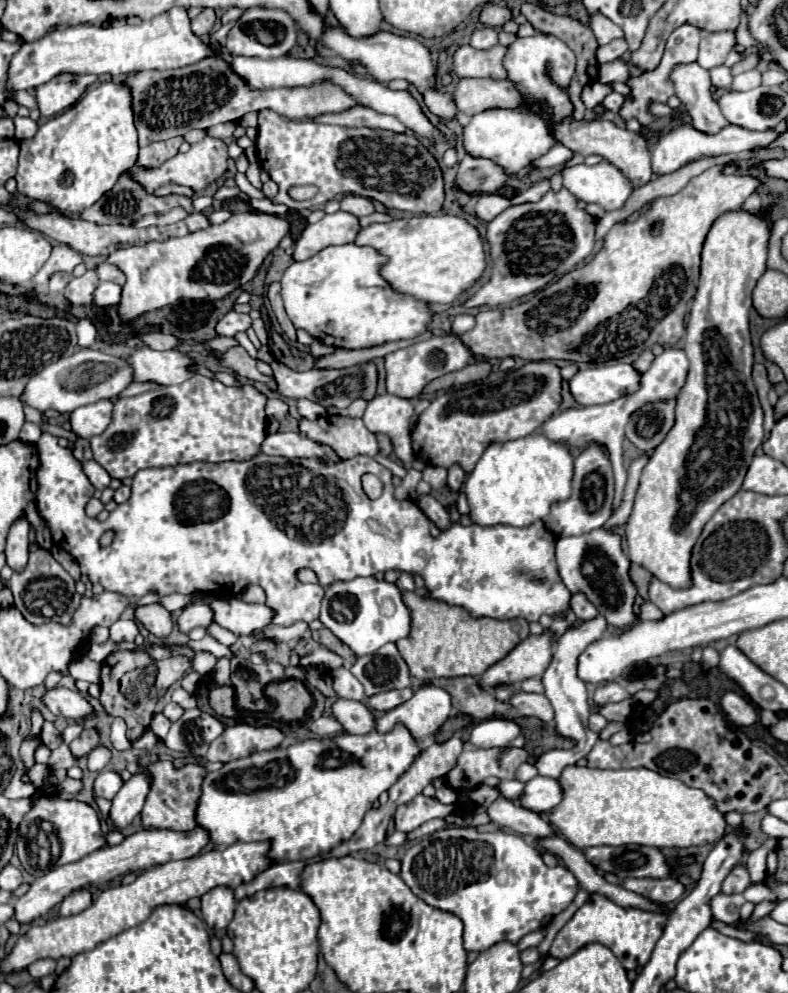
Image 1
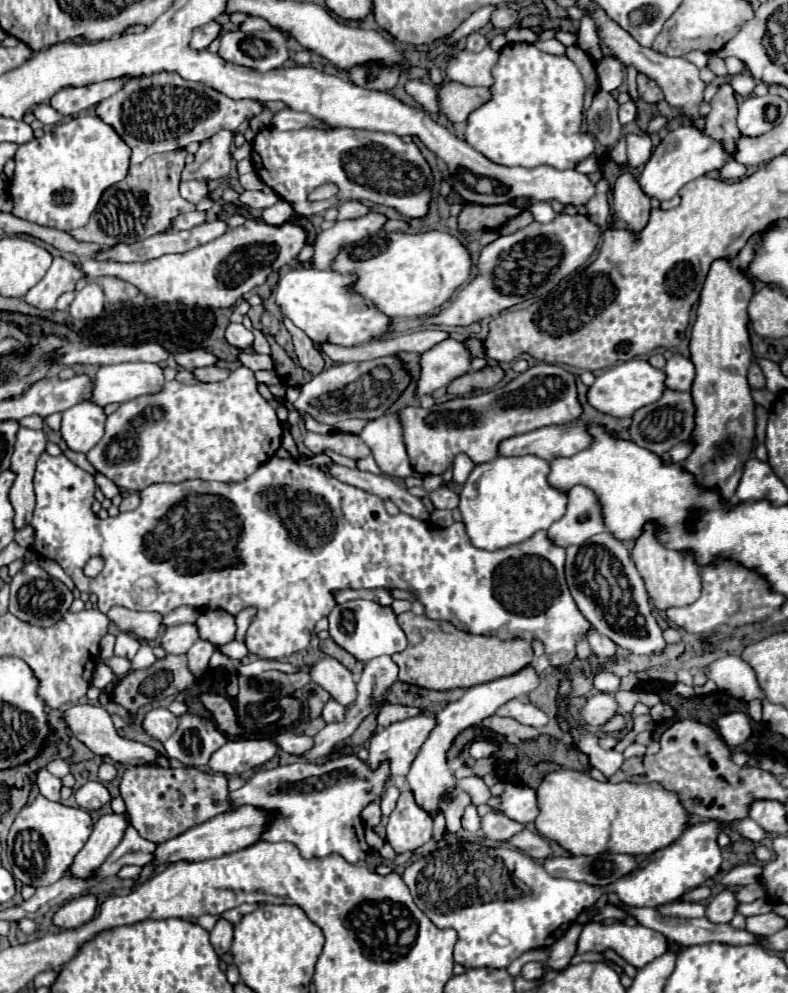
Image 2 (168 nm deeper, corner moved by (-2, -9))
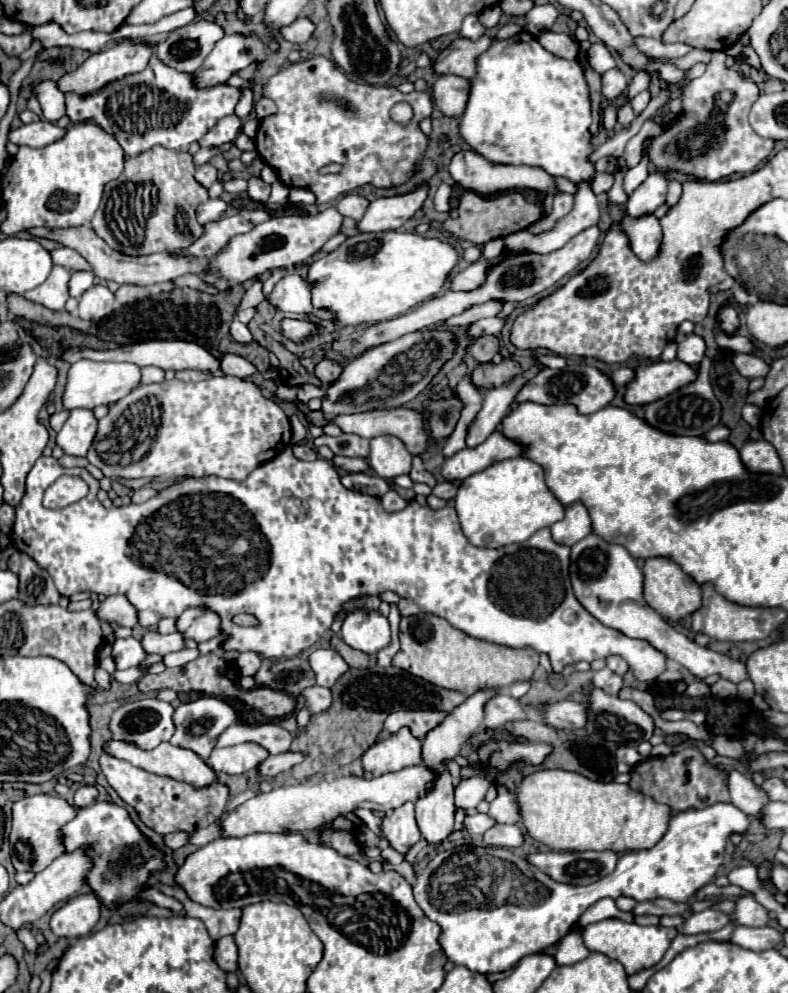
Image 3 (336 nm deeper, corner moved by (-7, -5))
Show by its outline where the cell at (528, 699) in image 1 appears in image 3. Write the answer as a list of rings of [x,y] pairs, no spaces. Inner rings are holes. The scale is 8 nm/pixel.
[[[499,691],[485,705],[485,723],[483,725],[487,729],[499,729],[507,721],[521,721],[521,719],[527,719],[525,707],[517,699],[513,699],[511,695],[507,695],[503,691]]]

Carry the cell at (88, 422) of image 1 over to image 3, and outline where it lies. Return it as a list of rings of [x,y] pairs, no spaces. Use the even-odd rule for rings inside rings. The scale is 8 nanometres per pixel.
[[[73,409],[63,429],[57,433],[57,445],[67,455],[87,455],[97,433],[97,419],[91,409]]]

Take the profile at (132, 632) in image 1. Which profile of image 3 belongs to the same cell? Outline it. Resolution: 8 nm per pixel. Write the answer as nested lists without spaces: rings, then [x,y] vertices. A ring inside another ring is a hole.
[[[127,637],[127,639],[117,639],[113,643],[113,659],[117,669],[129,669],[139,665],[141,661],[145,661],[147,653],[143,649],[143,645],[135,639],[135,637]]]

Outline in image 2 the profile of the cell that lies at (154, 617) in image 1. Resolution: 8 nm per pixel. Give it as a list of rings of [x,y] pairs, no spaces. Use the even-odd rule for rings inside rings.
[[[112,607],[106,615],[124,633],[134,633],[136,637],[146,641],[158,639],[162,627],[160,613],[150,613],[150,611],[144,613],[144,611],[130,611],[126,607]]]

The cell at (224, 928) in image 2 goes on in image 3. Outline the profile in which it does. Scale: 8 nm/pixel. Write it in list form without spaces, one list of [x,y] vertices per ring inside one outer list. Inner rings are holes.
[[[225,935],[217,941],[215,945],[215,961],[217,965],[229,973],[229,971],[237,971],[237,945],[233,935]]]

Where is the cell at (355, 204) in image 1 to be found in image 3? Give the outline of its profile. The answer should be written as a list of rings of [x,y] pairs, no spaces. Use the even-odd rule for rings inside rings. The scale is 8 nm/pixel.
[[[345,195],[339,203],[337,203],[337,211],[345,217],[351,217],[355,221],[359,221],[367,209],[369,201],[361,195]]]

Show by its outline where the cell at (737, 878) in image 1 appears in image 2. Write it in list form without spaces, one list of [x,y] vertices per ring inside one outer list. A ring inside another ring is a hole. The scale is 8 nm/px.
[[[724,889],[722,893],[718,893],[708,905],[706,905],[706,919],[712,923],[730,923],[730,919],[736,913],[736,899],[734,899],[734,891]]]

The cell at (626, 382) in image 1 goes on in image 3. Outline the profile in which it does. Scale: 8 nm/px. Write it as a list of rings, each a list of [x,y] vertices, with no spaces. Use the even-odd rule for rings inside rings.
[[[651,361],[637,365],[635,377],[627,383],[625,389],[625,403],[629,405],[647,405],[657,399],[663,399],[665,395],[673,393],[675,389],[683,387],[685,383],[691,383],[697,377],[697,371],[693,367],[681,363],[681,361]]]

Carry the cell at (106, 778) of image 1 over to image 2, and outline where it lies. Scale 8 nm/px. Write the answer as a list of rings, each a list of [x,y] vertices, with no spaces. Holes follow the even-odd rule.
[[[88,781],[74,793],[74,799],[80,809],[96,811],[102,805],[110,803],[110,793],[106,791],[106,787],[100,781]]]

